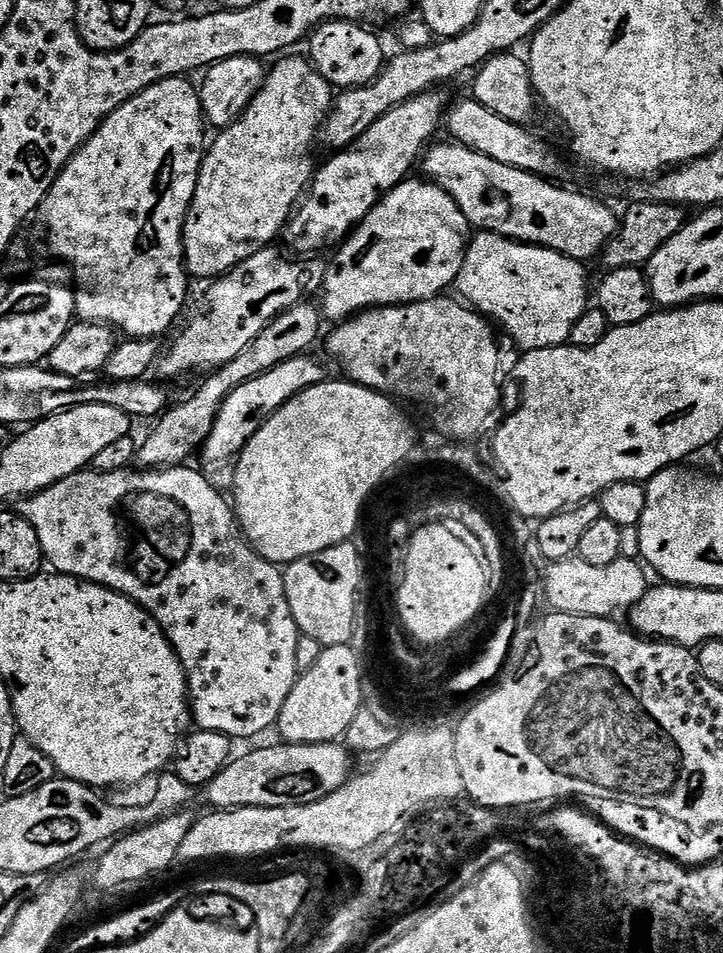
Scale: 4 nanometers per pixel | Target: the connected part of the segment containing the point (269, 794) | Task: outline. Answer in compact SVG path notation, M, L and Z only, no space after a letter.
M275 743L269 748L256 748L245 756L237 755L206 785L202 793L213 809L302 806L334 794L353 775L352 756L343 743Z

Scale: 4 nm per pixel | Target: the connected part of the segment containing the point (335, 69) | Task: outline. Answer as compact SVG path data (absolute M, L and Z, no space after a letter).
M327 20L317 27L307 41L307 55L311 64L333 89L361 88L375 80L384 69L384 48L380 45L379 38L368 28L371 27L355 20Z

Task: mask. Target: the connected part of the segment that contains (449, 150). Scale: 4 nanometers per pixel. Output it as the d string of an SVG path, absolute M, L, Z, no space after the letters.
M433 143L427 149L422 160L423 175L435 182L462 210L473 229L482 232L493 232L508 240L517 240L519 244L533 244L539 248L549 248L555 252L566 254L581 262L589 262L601 255L616 232L617 213L612 213L600 200L587 196L584 192L571 192L568 188L559 188L559 183L543 176L535 176L532 172L518 170L514 166L502 166L502 162L494 162L494 158L486 158L486 154L478 154L461 144Z

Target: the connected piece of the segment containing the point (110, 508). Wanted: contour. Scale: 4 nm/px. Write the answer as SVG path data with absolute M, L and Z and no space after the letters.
M165 466L155 470L139 470L140 472L75 472L72 476L62 478L54 486L37 492L35 496L21 499L18 511L26 518L26 522L30 522L30 526L34 526L38 542L44 551L44 559L50 568L52 564L53 573L89 580L92 584L101 584L111 592L121 592L123 596L129 596L142 605L155 618L158 626L162 626L184 667L185 678L188 680L190 716L197 729L214 731L231 738L256 736L279 721L282 706L286 698L290 698L290 690L296 685L298 673L294 654L298 650L298 638L301 636L300 625L294 622L294 614L290 614L290 602L286 602L283 571L256 553L237 521L233 505L224 501L223 494L198 469L188 467Z

